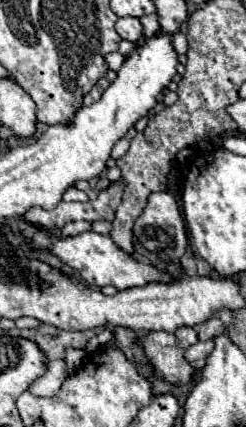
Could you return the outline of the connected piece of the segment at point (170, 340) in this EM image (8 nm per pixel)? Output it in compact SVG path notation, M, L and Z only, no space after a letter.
M181 326L173 332L147 332L137 344L143 348L157 378L169 384L185 384L195 370L183 360L183 350L193 342L197 342L197 332Z

